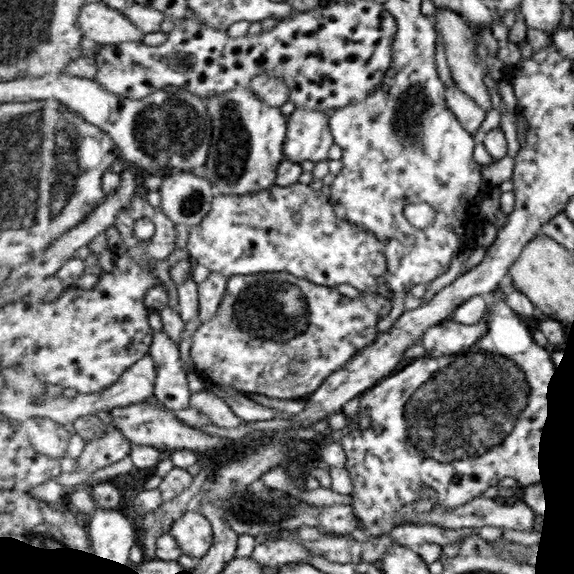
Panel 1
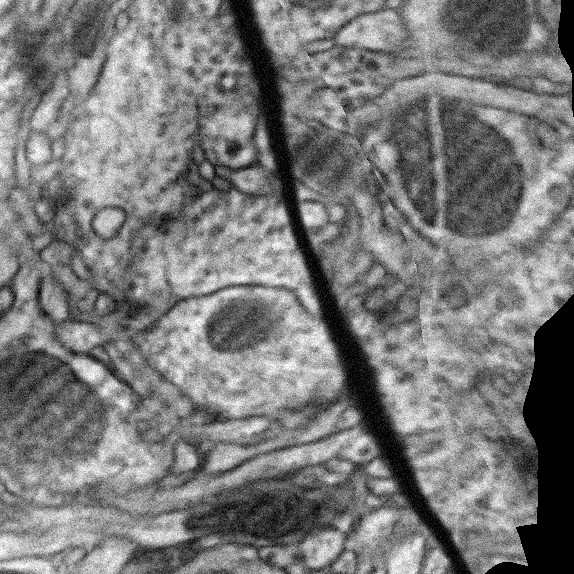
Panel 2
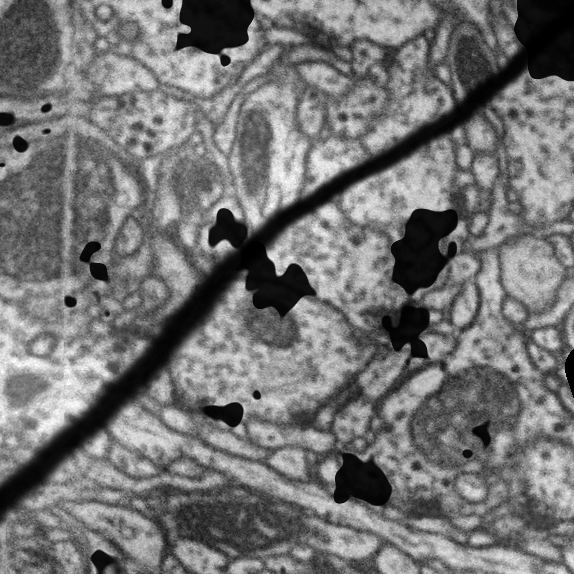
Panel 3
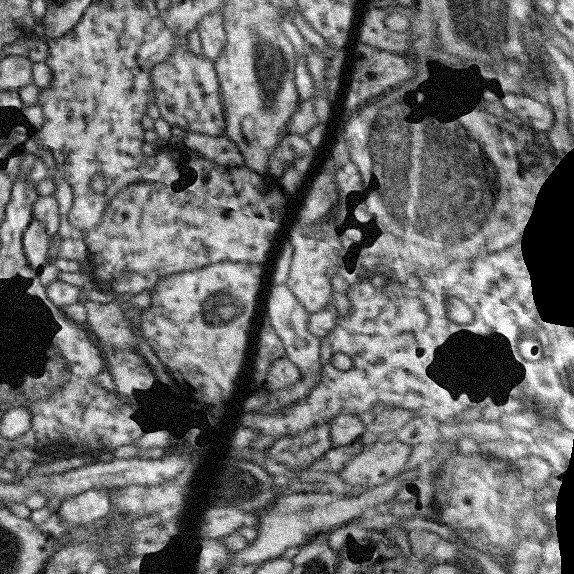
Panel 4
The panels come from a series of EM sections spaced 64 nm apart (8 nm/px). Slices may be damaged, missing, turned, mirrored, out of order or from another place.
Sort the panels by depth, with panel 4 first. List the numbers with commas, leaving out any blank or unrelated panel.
4, 3, 2, 1

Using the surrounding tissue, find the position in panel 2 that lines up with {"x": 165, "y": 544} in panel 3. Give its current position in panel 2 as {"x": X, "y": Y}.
{"x": 353, "y": 539}

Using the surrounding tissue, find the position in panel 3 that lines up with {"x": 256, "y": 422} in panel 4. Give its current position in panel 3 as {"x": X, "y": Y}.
{"x": 176, "y": 445}

